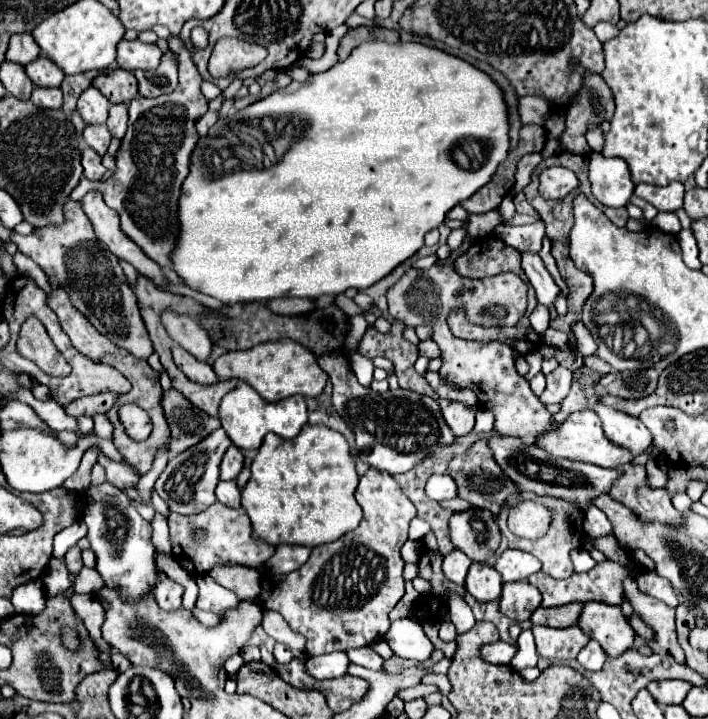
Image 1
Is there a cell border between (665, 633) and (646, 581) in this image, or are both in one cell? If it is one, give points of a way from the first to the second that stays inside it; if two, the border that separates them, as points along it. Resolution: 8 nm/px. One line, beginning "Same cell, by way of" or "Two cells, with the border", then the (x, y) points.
Two cells, with the border (635, 578), (642, 593), (663, 601), (675, 610)

